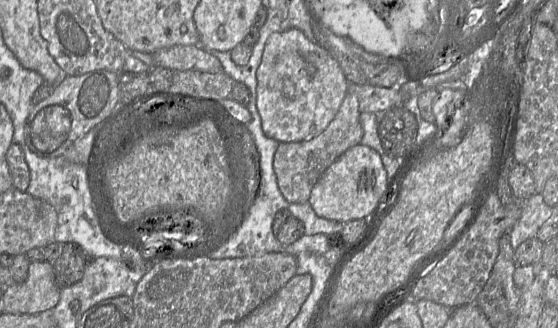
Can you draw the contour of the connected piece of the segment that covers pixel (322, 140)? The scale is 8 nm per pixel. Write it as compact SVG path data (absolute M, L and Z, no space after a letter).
M347 92L334 119L319 135L309 140L279 143L273 158L273 168L278 187L289 203L308 202L312 188L325 170L346 150L361 143L363 129L360 114L356 96Z

